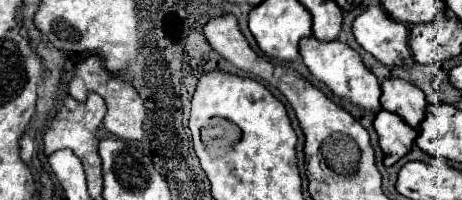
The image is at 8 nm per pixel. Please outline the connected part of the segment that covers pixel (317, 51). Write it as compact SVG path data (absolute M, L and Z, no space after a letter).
M306 37L300 43L300 55L304 59L304 65L312 73L312 77L316 77L324 85L328 85L328 89L334 95L348 99L362 111L368 111L368 113L382 111L382 105L380 105L382 89L380 89L378 79L366 69L360 55L354 49L350 49L346 43L342 43L338 39L334 43L318 43L318 39L314 39L314 37Z

